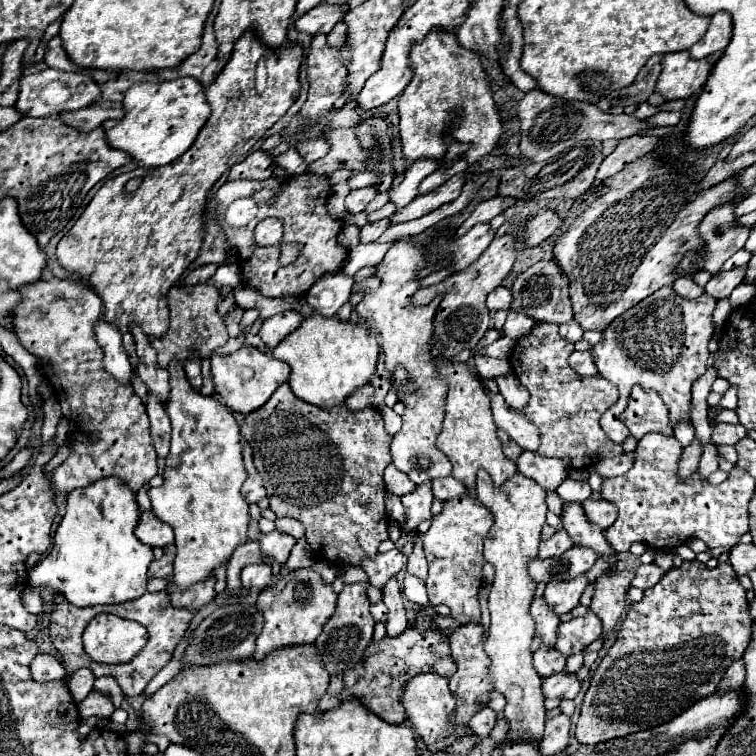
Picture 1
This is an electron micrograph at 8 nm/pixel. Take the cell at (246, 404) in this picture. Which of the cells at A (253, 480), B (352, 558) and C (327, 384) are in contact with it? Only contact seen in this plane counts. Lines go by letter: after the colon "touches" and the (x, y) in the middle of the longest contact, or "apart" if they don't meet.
A: apart
B: touches (267, 400)
C: touches (284, 362)

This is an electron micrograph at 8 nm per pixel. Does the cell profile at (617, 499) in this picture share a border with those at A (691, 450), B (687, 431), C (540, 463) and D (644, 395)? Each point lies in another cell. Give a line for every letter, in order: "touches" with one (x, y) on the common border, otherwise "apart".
A: touches (678, 467)
B: touches (678, 441)
C: apart
D: touches (656, 431)

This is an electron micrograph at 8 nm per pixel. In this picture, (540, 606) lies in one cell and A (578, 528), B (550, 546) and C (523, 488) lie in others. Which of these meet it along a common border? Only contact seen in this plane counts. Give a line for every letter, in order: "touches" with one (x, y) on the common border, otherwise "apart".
A: apart
B: apart
C: touches (533, 618)

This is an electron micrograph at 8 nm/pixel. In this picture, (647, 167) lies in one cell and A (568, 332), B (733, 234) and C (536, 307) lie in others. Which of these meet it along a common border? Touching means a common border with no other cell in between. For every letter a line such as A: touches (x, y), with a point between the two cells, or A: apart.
A: touches (579, 324)
B: touches (704, 218)
C: touches (568, 286)

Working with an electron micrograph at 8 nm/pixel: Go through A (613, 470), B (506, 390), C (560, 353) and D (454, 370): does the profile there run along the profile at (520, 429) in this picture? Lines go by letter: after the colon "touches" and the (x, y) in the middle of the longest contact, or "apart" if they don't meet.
A: apart
B: touches (509, 404)
C: touches (537, 427)
D: touches (492, 411)

